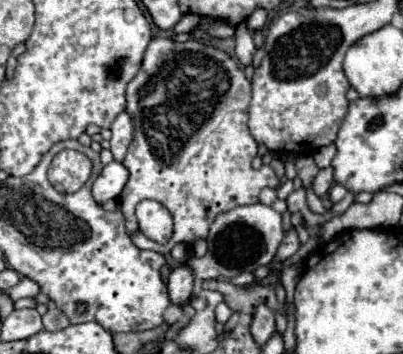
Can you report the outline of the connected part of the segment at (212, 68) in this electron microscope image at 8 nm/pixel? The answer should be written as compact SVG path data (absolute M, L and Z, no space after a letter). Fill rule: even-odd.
M154 38L142 60L140 72L132 78L126 88L126 112L134 122L134 140L124 158L124 166L130 170L130 180L120 194L120 208L126 218L126 230L132 236L138 232L134 220L134 206L146 198L158 200L168 208L174 220L174 236L166 244L136 244L142 250L154 250L170 254L176 244L194 244L198 238L208 236L208 228L220 212L228 212L236 206L256 204L262 188L278 188L280 180L272 166L252 168L258 142L248 132L248 106L250 106L250 84L244 76L242 66L232 60L224 50L208 46L200 40L188 40L184 44L172 42L170 38ZM158 88L166 88L170 98L158 104Z

